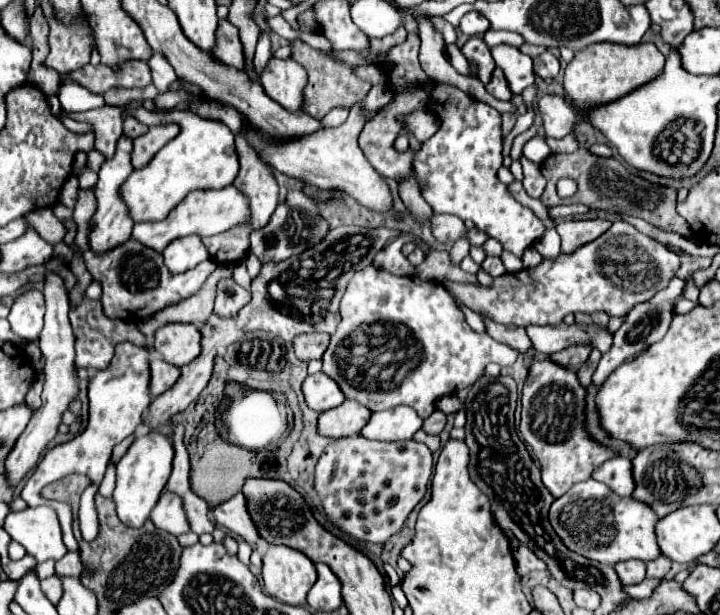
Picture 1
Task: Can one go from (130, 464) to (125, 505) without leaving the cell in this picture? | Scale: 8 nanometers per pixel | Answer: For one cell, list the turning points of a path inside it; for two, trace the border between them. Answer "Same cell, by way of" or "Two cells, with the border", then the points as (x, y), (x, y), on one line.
Same cell, by way of (123, 485)

